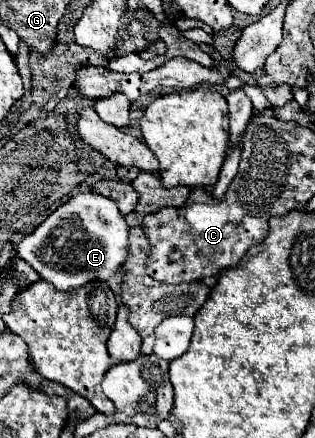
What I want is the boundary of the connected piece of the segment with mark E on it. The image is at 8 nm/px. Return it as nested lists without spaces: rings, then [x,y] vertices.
[[[85,191],[73,195],[67,203],[59,205],[33,233],[27,233],[17,243],[17,255],[25,259],[41,279],[53,283],[59,291],[69,291],[73,287],[83,287],[91,281],[107,281],[115,271],[125,263],[129,251],[129,225],[121,211],[117,209],[117,201],[101,197],[99,193]]]

